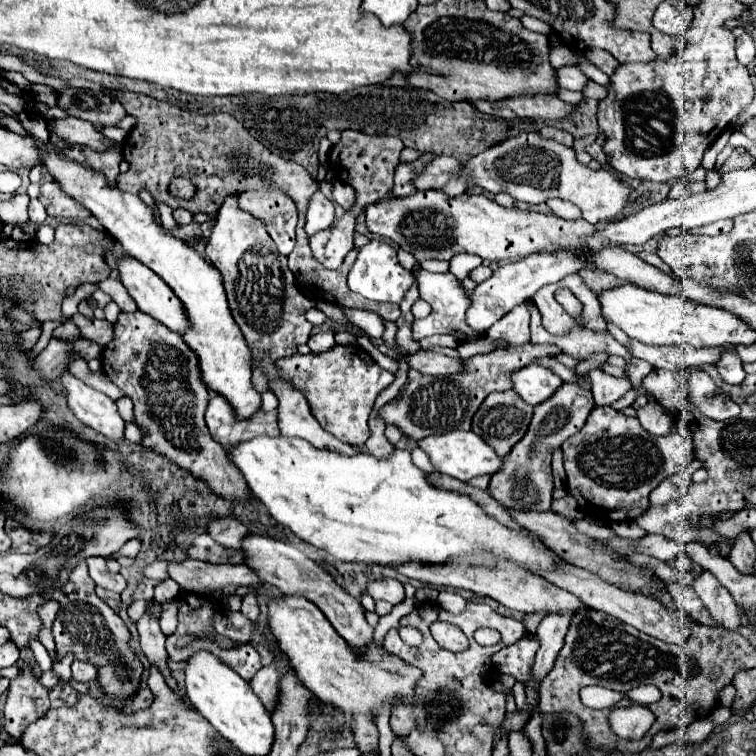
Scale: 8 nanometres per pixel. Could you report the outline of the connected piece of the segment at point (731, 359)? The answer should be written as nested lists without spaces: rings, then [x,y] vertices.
[[[725,349],[721,361],[715,367],[721,373],[723,381],[727,381],[731,385],[739,385],[745,379],[745,371],[743,371],[743,365],[741,365],[741,359],[737,357],[737,353],[733,349],[729,349],[729,351]]]

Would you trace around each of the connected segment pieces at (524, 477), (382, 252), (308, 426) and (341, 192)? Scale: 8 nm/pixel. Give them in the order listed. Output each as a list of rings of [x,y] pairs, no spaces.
[[[565,383],[553,399],[535,407],[529,431],[509,453],[509,463],[501,475],[493,475],[489,483],[491,497],[513,511],[547,511],[551,507],[553,477],[551,477],[551,449],[561,447],[565,439],[581,431],[593,409],[593,395],[577,383]]]
[[[377,239],[369,241],[365,247],[359,249],[357,261],[353,263],[351,271],[349,271],[349,289],[363,295],[365,299],[373,299],[373,301],[385,301],[385,303],[401,303],[405,291],[413,285],[415,277],[411,271],[405,271],[399,261],[397,261],[397,251],[387,245],[381,243]]]
[[[265,359],[265,363],[261,363],[261,369],[269,373],[269,389],[279,397],[279,429],[283,437],[299,437],[317,449],[329,449],[343,455],[359,453],[359,449],[339,441],[335,435],[319,427],[301,393],[277,377],[277,367],[271,359]]]
[[[335,179],[333,181],[333,201],[337,205],[341,205],[343,209],[353,207],[353,203],[355,203],[355,191],[353,191],[353,187],[349,187],[345,181]]]

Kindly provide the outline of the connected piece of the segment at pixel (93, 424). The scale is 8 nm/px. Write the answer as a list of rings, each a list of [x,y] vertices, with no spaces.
[[[69,371],[61,375],[61,383],[67,389],[69,409],[81,423],[99,431],[111,441],[125,439],[125,421],[121,419],[117,405],[107,395],[101,395],[99,391],[77,381],[77,377],[73,377]]]

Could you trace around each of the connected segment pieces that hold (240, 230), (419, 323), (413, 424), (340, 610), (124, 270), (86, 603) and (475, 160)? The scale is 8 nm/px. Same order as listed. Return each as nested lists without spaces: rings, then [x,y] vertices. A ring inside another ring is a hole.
[[[237,195],[225,199],[205,253],[223,275],[233,319],[243,331],[257,361],[257,369],[253,369],[253,385],[263,393],[267,391],[267,375],[259,369],[263,355],[269,353],[269,357],[277,361],[297,353],[297,345],[307,343],[311,335],[313,325],[307,323],[305,311],[315,307],[315,303],[297,287],[295,275],[287,267],[287,257],[277,251],[273,239],[269,239],[267,231],[261,227],[261,221],[245,211],[237,211]]]
[[[425,269],[417,271],[417,281],[419,281],[419,291],[421,291],[421,299],[425,299],[433,311],[425,317],[425,319],[415,319],[413,321],[413,339],[421,341],[423,337],[429,335],[437,335],[437,333],[447,333],[453,335],[455,339],[459,339],[459,343],[467,341],[475,341],[481,337],[481,333],[473,331],[467,323],[465,323],[465,313],[471,307],[471,297],[467,295],[467,291],[463,289],[461,281],[453,275],[453,273],[429,273]]]
[[[531,345],[525,347],[509,347],[501,351],[491,351],[487,355],[475,355],[465,363],[465,375],[451,375],[445,379],[437,379],[431,375],[423,375],[417,369],[409,369],[407,383],[401,389],[399,397],[387,403],[381,409],[381,417],[385,423],[395,423],[403,429],[407,437],[415,441],[425,439],[429,435],[441,435],[455,429],[469,431],[471,419],[483,399],[493,391],[507,391],[513,387],[511,373],[535,363],[541,357],[557,357],[561,349],[557,345]]]
[[[247,535],[239,551],[243,555],[243,563],[249,569],[253,569],[263,583],[275,585],[283,593],[305,595],[311,603],[315,603],[323,611],[323,615],[329,619],[333,629],[347,641],[347,645],[353,651],[357,651],[357,655],[367,653],[369,643],[373,641],[373,627],[365,621],[365,609],[361,607],[361,601],[351,597],[347,591],[343,591],[343,587],[339,587],[321,565],[317,565],[299,549],[295,549],[291,543],[263,535]]]
[[[121,257],[117,261],[117,271],[119,281],[133,297],[139,311],[145,311],[175,333],[185,331],[181,301],[169,291],[169,287],[165,287],[157,273],[149,271],[149,267],[133,257]]]
[[[73,569],[69,581],[55,591],[63,597],[63,619],[55,619],[53,635],[57,643],[59,659],[65,653],[73,653],[77,659],[97,663],[99,667],[99,687],[109,697],[125,699],[139,689],[139,679],[143,673],[141,661],[133,655],[129,647],[129,631],[121,617],[95,595],[95,583],[89,577],[87,569]]]
[[[521,133],[461,163],[461,173],[455,175],[455,179],[449,181],[443,191],[449,197],[455,197],[461,195],[469,183],[489,193],[509,193],[513,199],[529,205],[545,203],[549,197],[571,201],[581,209],[583,219],[593,225],[599,221],[619,219],[631,193],[631,187],[619,181],[611,171],[591,171],[575,159],[575,149],[543,139],[539,133]]]

